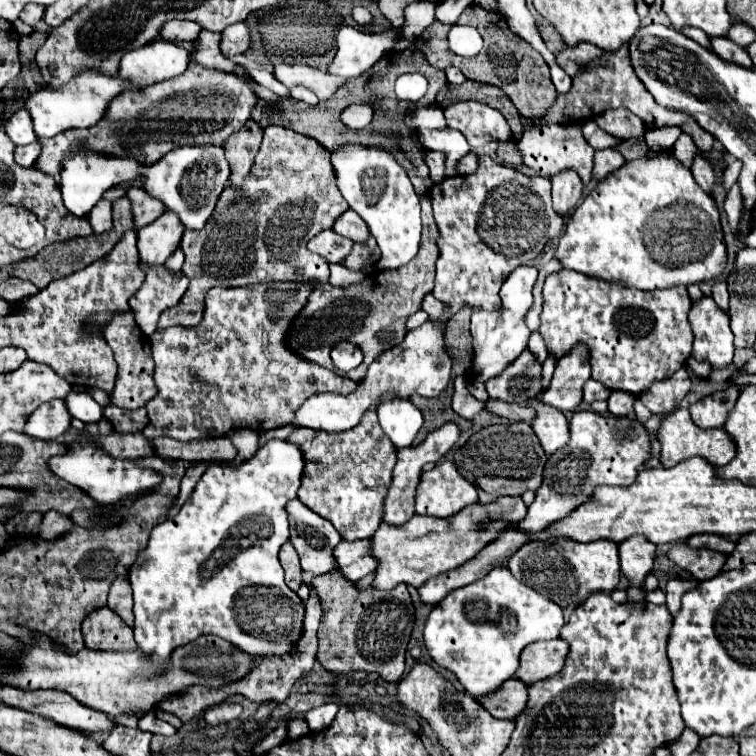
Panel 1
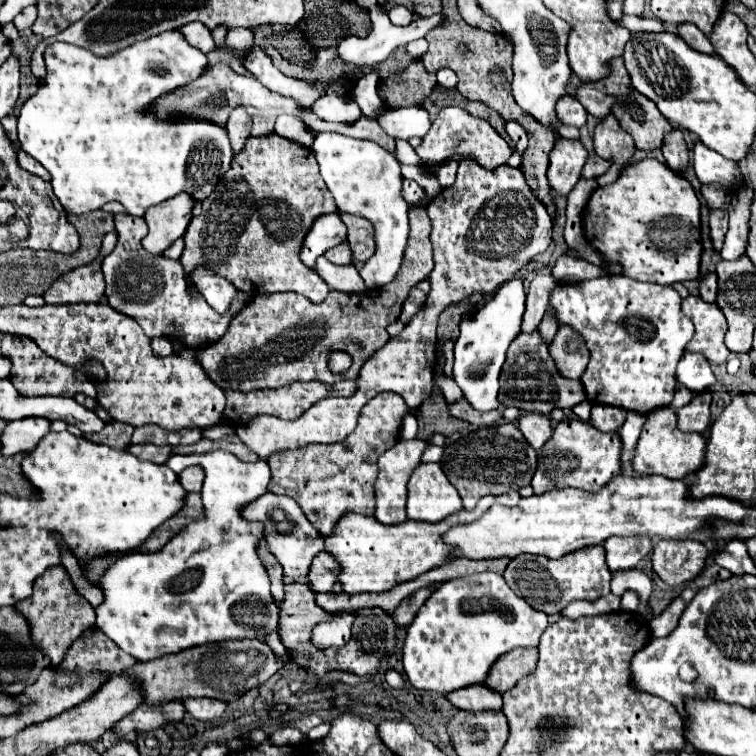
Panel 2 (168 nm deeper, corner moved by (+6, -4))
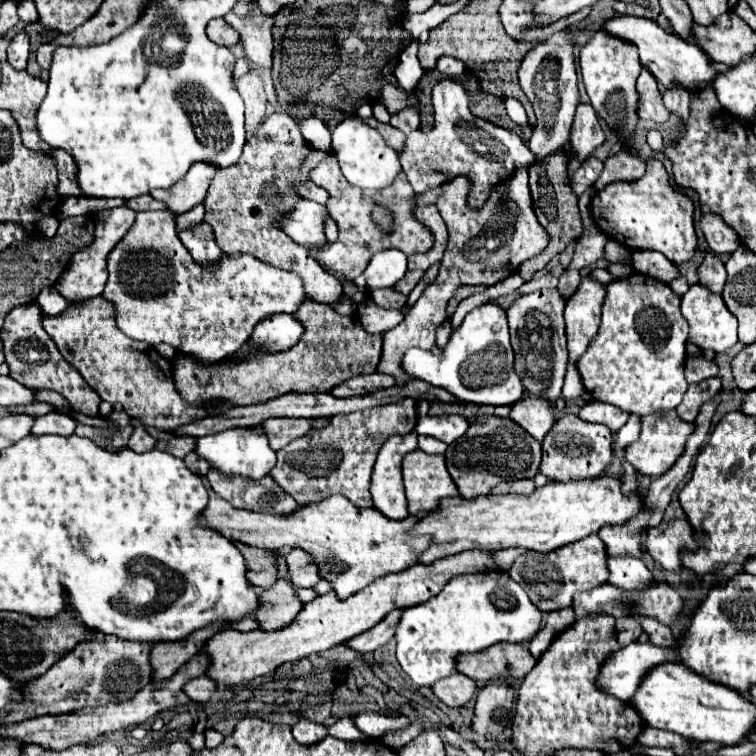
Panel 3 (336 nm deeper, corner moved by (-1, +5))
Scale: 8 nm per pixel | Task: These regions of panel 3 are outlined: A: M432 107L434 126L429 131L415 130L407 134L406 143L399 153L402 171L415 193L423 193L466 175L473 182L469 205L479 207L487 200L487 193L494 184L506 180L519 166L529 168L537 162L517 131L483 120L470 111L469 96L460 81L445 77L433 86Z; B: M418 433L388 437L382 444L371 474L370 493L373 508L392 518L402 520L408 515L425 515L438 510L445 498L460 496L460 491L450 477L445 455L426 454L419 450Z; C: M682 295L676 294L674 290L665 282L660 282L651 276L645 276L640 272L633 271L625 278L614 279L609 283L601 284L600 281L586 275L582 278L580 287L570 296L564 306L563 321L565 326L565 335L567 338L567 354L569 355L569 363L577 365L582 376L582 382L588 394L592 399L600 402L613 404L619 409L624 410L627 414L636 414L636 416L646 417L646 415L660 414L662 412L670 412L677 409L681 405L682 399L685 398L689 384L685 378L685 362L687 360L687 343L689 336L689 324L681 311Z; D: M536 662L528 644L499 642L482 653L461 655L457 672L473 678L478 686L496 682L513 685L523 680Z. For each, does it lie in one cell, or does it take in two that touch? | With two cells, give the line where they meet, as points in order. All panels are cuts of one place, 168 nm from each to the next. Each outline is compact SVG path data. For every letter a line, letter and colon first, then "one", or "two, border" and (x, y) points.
A: one
B: two, border (418, 449), (411, 451), (401, 462), (402, 481), (409, 514)
C: two, border (605, 285), (604, 299), (600, 307), (598, 332), (577, 361), (577, 364)
D: one

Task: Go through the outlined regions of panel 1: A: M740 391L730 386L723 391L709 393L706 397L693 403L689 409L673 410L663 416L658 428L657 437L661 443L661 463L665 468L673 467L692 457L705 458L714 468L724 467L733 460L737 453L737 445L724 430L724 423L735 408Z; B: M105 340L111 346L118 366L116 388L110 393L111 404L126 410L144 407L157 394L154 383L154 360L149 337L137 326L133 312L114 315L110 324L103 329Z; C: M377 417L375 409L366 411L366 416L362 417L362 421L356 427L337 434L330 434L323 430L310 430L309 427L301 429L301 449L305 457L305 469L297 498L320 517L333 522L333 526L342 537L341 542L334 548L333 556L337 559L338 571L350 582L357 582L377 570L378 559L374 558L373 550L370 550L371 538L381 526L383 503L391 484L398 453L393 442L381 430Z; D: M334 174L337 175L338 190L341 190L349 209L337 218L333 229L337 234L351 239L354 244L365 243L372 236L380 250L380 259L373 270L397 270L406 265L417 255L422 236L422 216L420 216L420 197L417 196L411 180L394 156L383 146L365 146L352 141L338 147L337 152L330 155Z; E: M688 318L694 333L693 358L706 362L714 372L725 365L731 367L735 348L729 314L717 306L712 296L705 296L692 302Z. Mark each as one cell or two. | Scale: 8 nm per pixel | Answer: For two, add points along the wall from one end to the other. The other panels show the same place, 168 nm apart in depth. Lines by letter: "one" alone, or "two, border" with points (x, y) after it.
A: two, border (688, 409), (692, 420), (702, 428), (723, 428)
B: one
C: two, border (370, 538), (363, 537), (351, 541), (347, 539), (342, 540)
D: two, border (350, 208), (364, 222), (370, 235)
E: one

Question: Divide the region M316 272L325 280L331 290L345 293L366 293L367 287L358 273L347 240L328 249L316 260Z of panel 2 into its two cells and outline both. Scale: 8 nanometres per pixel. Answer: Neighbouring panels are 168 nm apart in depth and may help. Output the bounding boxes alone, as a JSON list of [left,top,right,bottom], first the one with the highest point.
[[324,240,355,265],[316,257,367,293]]

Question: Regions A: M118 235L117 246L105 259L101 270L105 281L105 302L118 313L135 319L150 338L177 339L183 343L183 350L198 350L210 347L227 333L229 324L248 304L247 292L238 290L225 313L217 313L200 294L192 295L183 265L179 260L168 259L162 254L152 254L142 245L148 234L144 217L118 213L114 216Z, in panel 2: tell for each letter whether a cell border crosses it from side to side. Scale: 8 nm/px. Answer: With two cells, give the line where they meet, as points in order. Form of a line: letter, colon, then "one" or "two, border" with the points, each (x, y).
A: one

